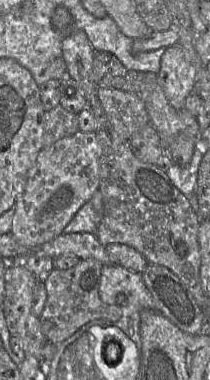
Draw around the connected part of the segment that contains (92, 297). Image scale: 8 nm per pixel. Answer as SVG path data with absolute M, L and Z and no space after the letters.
M81 259L71 269L53 269L44 280L47 299L40 316L41 330L48 342L59 344L74 335L85 324L93 320L116 322L122 315L121 306L106 305L99 296L103 264L94 259Z

